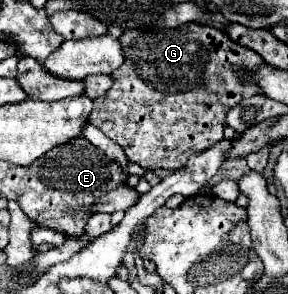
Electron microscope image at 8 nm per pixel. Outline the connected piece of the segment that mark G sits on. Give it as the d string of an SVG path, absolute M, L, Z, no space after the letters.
M189 24L177 30L125 30L121 44L125 48L125 62L113 72L113 86L93 100L89 122L117 142L127 158L145 170L181 170L191 154L211 148L223 138L225 112L233 104L239 104L239 100L253 94L261 94L261 88L251 80L251 74L255 68L261 68L265 60L213 26Z

